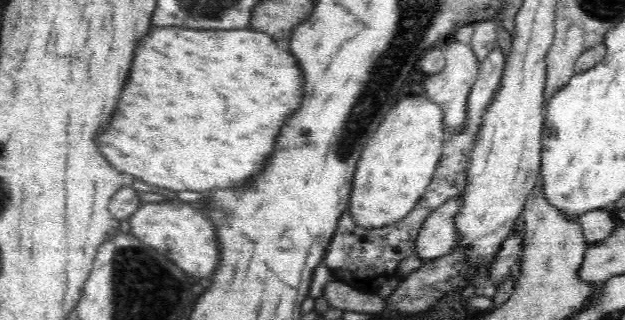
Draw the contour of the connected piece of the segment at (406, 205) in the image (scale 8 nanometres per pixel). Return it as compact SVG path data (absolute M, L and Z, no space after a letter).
M426 96L403 98L384 118L364 144L348 198L352 222L364 229L397 223L415 208L439 166L446 137L443 111Z

